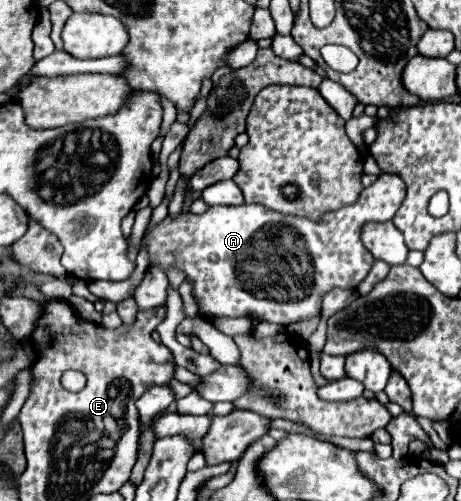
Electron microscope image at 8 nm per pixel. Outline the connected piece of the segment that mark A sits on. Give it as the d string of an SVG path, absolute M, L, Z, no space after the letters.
M382 174L370 188L364 188L358 202L344 206L336 212L324 214L320 222L308 218L282 216L264 206L240 204L240 206L210 206L204 214L180 212L178 216L166 216L154 228L146 228L142 242L148 252L150 268L158 266L162 272L176 268L184 272L192 284L192 296L198 302L198 310L210 322L216 318L254 316L264 322L288 326L294 322L294 314L318 314L322 296L340 286L356 288L372 268L374 256L360 242L360 228L364 222L388 222L394 218L406 196L406 184L400 176Z

